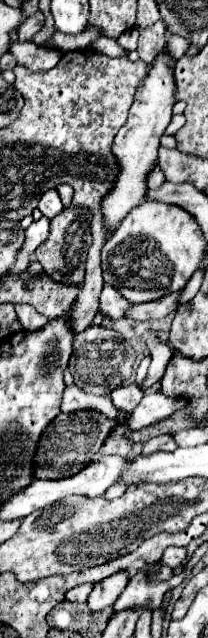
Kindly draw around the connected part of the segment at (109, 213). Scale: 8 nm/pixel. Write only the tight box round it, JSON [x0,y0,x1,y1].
[102,50,176,228]

